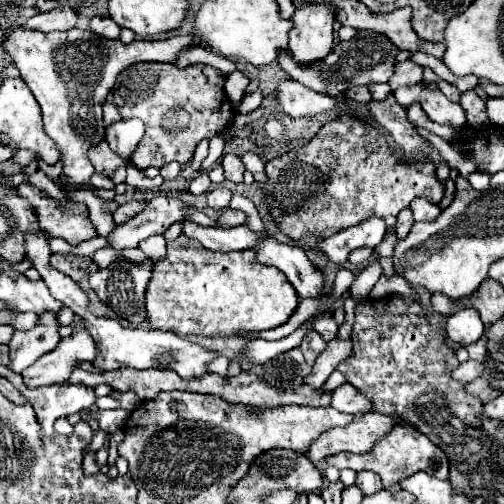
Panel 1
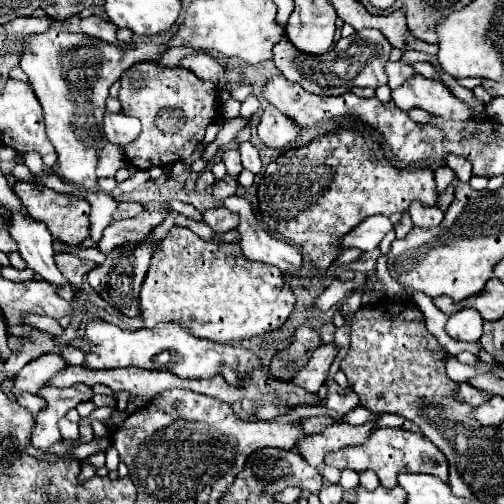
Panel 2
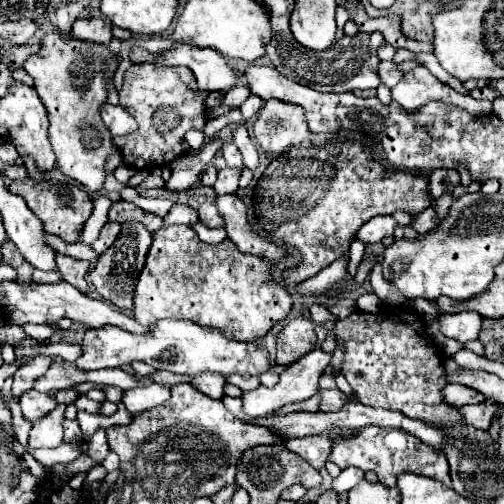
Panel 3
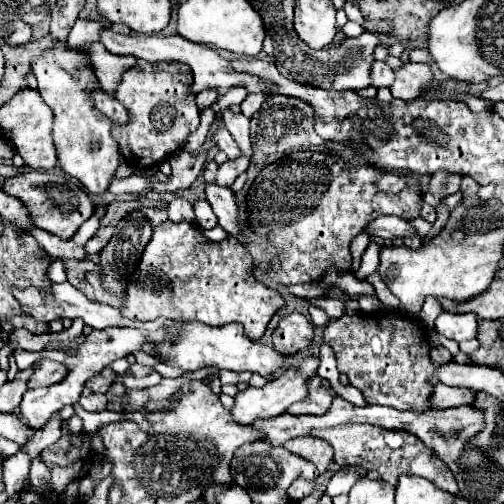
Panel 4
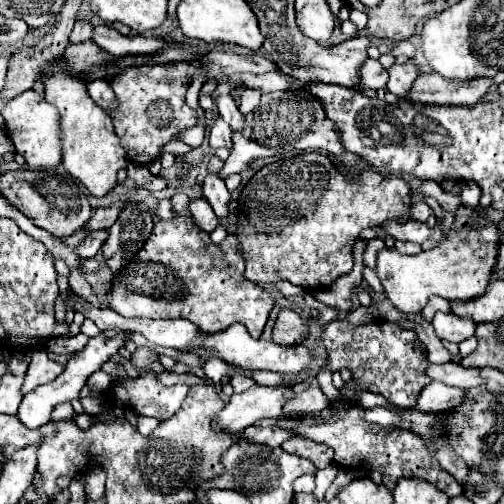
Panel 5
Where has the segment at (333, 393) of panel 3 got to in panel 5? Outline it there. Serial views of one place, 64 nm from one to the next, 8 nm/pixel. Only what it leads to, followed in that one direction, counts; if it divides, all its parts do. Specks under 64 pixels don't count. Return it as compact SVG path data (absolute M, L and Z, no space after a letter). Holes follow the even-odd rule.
M316 378L296 384L292 390L296 396L284 404L284 414L316 414L330 406L330 400L320 390Z

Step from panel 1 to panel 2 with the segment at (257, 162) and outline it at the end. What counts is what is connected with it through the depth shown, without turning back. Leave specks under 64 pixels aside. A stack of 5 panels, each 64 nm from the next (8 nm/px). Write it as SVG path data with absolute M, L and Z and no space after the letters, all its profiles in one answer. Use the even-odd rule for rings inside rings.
M242 142L240 144L240 154L242 154L242 164L244 164L246 170L250 170L252 174L260 174L262 172L262 162L260 162L258 150L250 142Z

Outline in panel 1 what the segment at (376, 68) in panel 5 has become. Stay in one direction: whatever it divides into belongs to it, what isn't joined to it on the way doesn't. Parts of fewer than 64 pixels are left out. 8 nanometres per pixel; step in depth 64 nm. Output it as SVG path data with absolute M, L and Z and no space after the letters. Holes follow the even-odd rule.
M406 60L406 62L398 62L396 64L396 70L392 74L392 78L388 80L390 88L396 90L400 86L412 86L412 84L420 84L422 82L422 72L424 68L412 60Z

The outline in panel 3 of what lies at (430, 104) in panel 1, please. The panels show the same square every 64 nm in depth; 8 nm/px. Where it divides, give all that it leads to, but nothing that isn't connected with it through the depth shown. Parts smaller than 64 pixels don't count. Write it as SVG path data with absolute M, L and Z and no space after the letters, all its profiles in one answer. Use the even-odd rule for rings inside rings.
M424 66L406 72L398 86L392 88L392 98L406 110L418 110L428 102L444 102L454 108L464 108L472 116L482 116L486 108L492 108L492 102L488 100L474 100L472 96L454 92Z

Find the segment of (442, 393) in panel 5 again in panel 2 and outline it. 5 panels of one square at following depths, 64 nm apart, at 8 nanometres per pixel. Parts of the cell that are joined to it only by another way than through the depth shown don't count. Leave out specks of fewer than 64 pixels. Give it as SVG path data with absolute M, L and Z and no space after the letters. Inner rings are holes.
M460 384L460 392L458 392L458 400L468 402L472 406L480 406L486 400L490 400L492 394L490 392L480 392L478 388L474 388L472 384Z

